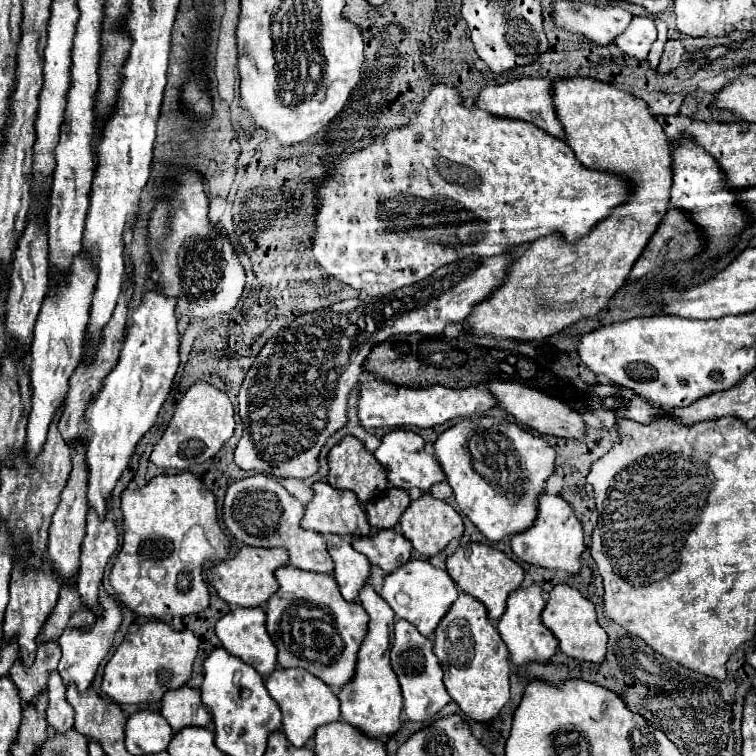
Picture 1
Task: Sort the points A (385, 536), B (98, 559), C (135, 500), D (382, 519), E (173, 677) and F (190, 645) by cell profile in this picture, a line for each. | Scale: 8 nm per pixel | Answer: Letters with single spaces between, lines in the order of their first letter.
A
B
C
D
E F

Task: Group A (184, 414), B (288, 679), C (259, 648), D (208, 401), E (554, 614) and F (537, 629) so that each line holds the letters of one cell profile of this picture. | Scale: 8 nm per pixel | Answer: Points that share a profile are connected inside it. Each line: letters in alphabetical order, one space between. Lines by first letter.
A D
B
C
E
F

